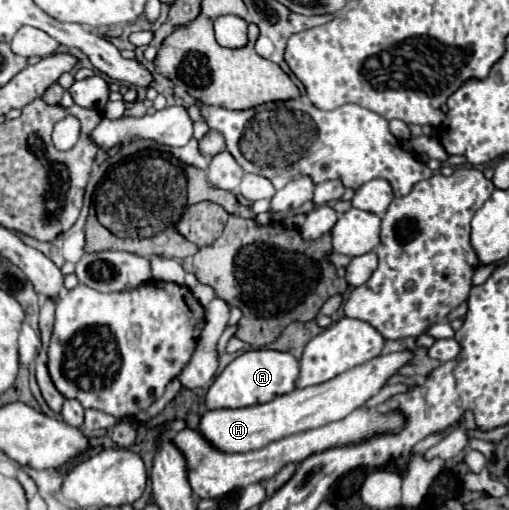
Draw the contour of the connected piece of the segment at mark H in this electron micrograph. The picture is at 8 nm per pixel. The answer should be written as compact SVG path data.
M412 351L378 355L366 363L334 377L328 383L306 387L306 389L296 389L292 393L286 393L286 395L272 399L270 403L242 407L242 409L208 411L200 419L198 431L210 443L214 443L214 447L218 447L220 451L252 451L252 449L264 447L266 443L272 443L274 439L282 439L286 435L294 435L300 431L322 427L326 423L344 419L346 415L350 415L350 411L362 407L370 397L374 397L386 385L386 381L398 369L408 365L412 361L412 357L414 357Z

